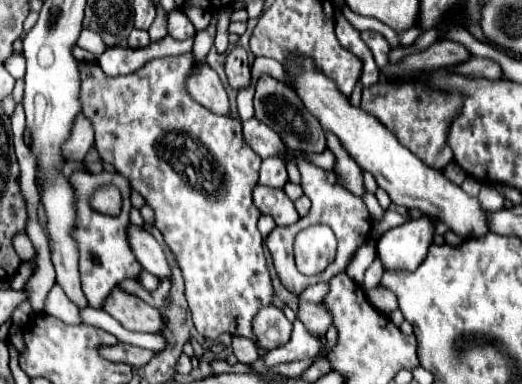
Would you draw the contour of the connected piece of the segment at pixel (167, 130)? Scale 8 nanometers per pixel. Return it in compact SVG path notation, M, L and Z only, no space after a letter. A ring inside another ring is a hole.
M192 52L166 56L148 62L142 70L110 78L96 62L78 62L80 68L80 102L82 114L94 124L96 150L100 158L124 174L132 188L140 192L156 214L156 228L174 252L184 280L186 300L192 310L196 330L204 338L222 334L244 336L256 344L258 356L268 354L252 332L252 320L262 306L272 300L272 284L262 252L262 236L256 228L260 210L252 202L252 190L258 184L260 156L250 150L242 136L242 124L236 118L222 118L192 100L186 90L186 78L194 68Z

